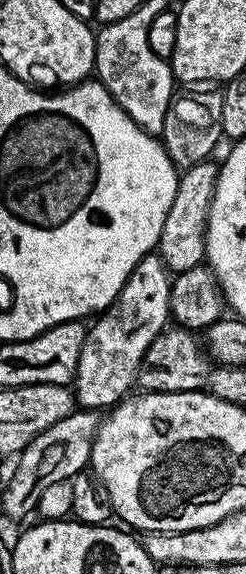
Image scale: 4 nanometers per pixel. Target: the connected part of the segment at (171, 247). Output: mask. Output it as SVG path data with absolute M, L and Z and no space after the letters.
M208 158L191 168L182 169L173 206L169 206L169 214L165 214L165 226L161 226L157 255L172 274L193 270L193 266L204 263L207 255L207 219L219 177L219 164L213 161Z

